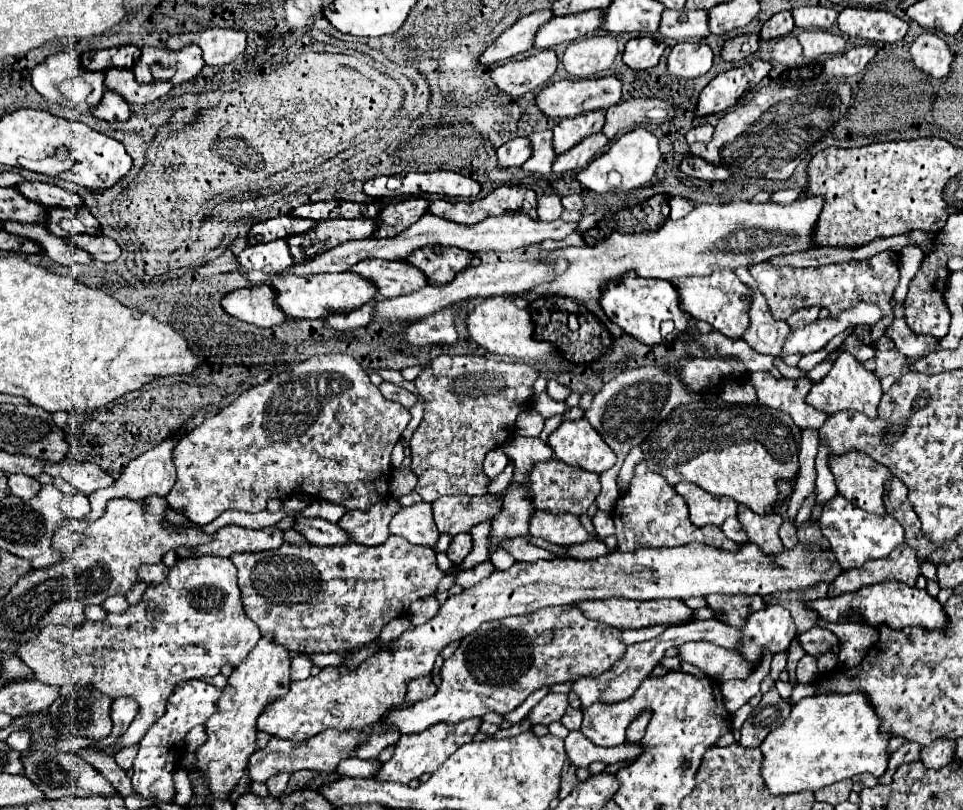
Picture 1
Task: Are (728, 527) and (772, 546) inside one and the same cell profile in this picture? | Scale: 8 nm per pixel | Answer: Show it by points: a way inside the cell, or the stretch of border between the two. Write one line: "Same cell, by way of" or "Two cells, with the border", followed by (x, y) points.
Two cells, with the border (737, 516), (739, 518), (739, 521), (741, 522), (741, 525), (743, 526), (743, 529), (745, 530), (745, 533), (747, 534), (748, 542)

